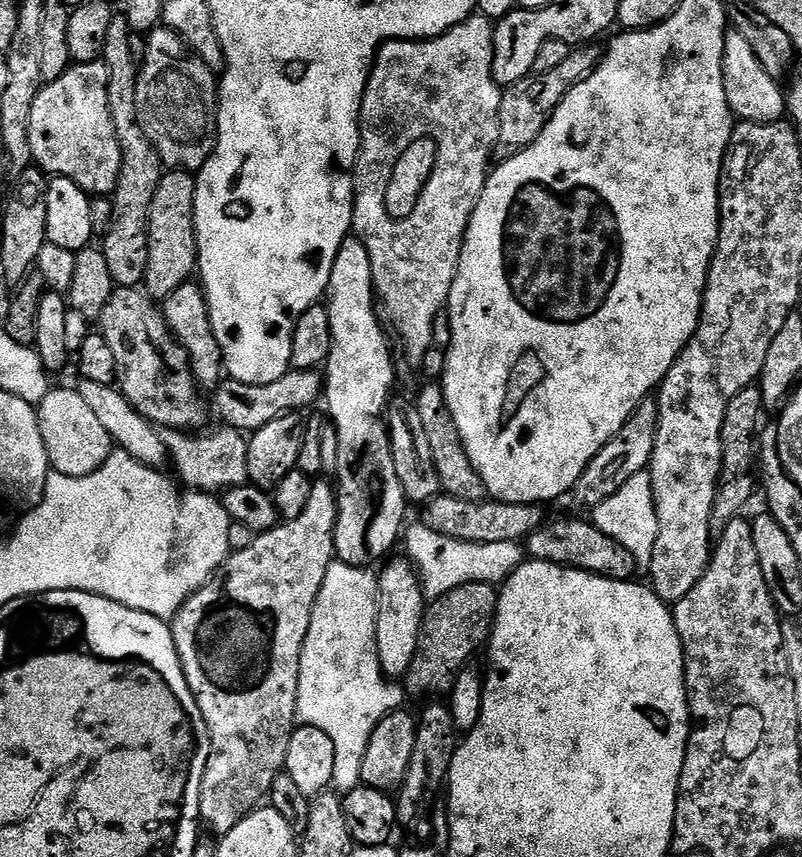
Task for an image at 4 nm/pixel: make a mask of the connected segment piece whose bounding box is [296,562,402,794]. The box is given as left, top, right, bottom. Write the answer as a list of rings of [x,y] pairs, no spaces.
[[[333,562],[326,570],[322,590],[314,602],[310,630],[306,634],[304,649],[300,655],[300,681],[298,682],[298,702],[296,715],[301,725],[317,727],[334,744],[336,761],[334,762],[331,787],[343,794],[361,787],[362,758],[370,734],[382,718],[401,707],[401,689],[395,688],[385,676],[378,662],[376,645],[376,590],[378,576],[368,568],[355,568],[349,564]]]

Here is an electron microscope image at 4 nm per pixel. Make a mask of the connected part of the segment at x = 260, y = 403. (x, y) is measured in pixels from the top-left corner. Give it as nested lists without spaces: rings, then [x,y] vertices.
[[[291,369],[280,379],[262,384],[242,383],[231,378],[223,379],[214,390],[212,404],[216,413],[225,421],[227,427],[251,434],[274,418],[288,415],[291,412],[303,411],[314,403],[324,390],[322,376],[319,371]]]

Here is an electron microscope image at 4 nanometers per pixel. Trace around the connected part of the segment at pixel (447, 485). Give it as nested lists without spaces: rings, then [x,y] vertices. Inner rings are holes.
[[[428,382],[428,385],[417,396],[414,396],[414,403],[422,418],[422,427],[430,445],[434,466],[438,470],[441,489],[447,495],[464,499],[466,502],[483,501],[486,496],[484,483],[466,454],[464,443],[458,434],[458,426],[454,426],[454,414],[450,414],[450,406],[446,406],[446,394],[443,387],[439,383]]]

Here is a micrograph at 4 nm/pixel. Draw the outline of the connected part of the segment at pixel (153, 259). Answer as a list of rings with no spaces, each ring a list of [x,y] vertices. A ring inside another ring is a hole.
[[[168,170],[161,175],[148,215],[148,261],[142,285],[152,298],[169,296],[178,286],[189,283],[198,268],[194,230],[196,176],[183,170]],[[157,296],[157,297],[156,297]]]

